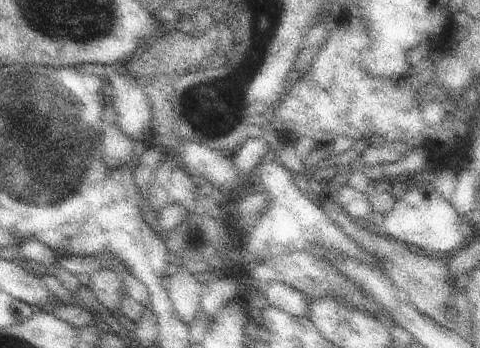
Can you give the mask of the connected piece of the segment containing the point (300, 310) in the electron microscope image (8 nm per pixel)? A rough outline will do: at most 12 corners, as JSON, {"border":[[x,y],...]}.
{"border":[[280,282],[266,286],[268,306],[306,318],[310,302]]}

